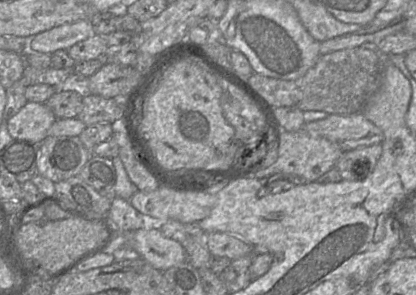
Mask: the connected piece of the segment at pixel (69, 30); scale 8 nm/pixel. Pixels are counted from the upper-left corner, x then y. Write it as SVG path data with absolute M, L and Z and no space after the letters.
M78 20L53 27L36 34L28 41L28 50L53 54L58 50L68 50L78 42L89 38L93 34L93 27L89 20Z

